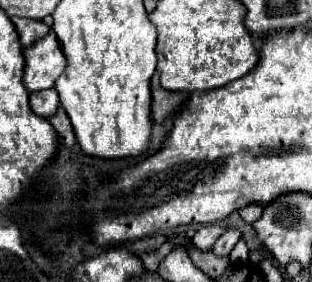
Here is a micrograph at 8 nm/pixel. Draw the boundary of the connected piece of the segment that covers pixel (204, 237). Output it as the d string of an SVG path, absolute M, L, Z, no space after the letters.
M211 224L211 226L203 226L197 230L197 234L193 236L193 244L199 248L199 250L211 250L213 242L227 230L229 226L217 226L217 224Z

